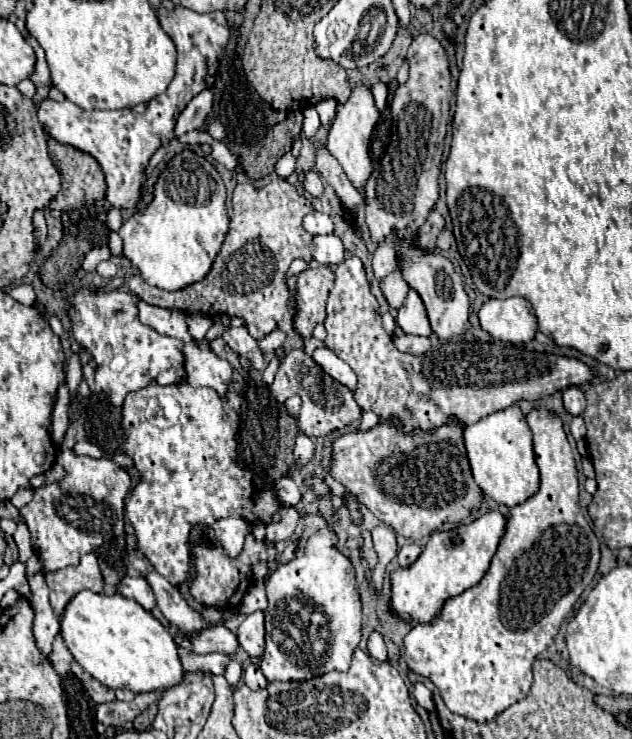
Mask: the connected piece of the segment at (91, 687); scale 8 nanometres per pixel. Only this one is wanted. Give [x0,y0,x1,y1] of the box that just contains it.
[72,662,116,704]

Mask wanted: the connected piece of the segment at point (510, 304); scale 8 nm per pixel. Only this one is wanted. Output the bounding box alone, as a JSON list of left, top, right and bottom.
[480,296,536,344]

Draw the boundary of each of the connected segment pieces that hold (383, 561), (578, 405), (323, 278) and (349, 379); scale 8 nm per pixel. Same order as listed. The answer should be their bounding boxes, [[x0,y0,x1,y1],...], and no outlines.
[[372,524,396,590],[564,388,586,416],[296,266,334,336],[310,346,356,390]]

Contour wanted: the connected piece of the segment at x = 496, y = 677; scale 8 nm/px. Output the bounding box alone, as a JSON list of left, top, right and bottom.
[404,410,600,722]

